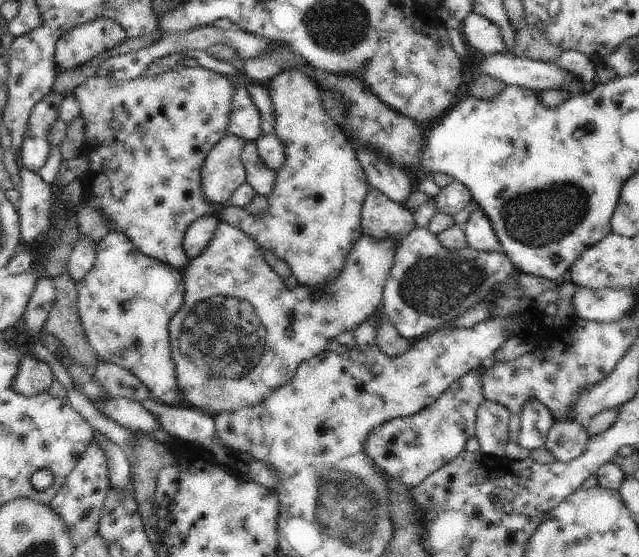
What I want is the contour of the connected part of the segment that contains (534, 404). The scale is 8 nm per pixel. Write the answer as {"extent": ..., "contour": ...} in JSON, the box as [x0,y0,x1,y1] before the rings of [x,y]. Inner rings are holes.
{"extent":[517,400,555,450],"contour":[[[529,400],[521,410],[520,432],[517,444],[521,448],[533,450],[545,445],[549,430],[555,423],[551,412],[539,400]]]}

